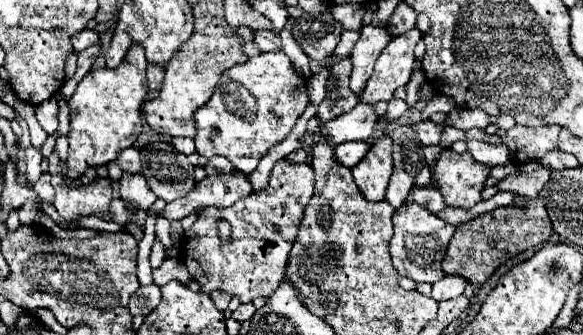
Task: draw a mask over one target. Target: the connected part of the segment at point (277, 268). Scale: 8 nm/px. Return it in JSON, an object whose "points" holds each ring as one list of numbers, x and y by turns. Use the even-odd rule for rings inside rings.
{"points":[[280,159,272,171,270,185,264,191,252,193,226,209,204,209,190,227,192,235,188,235,188,231,184,233,180,255,190,277,204,293,222,289,238,297,240,303,250,303,256,297,270,297,284,277,288,253,298,233,302,211,312,197,312,189,314,177,308,163,290,165,286,159],[222,219,226,219,232,229,228,243,222,243,216,235,218,221]]}

